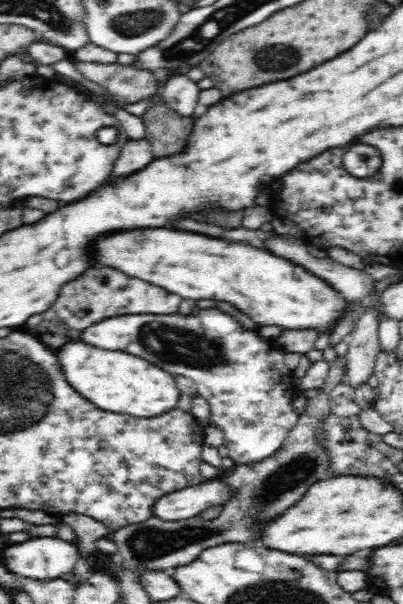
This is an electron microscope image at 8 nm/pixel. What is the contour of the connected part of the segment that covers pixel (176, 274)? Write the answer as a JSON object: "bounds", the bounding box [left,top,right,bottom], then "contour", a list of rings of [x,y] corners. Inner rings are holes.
{"bounds":[98,230,349,337],"contour":[[[136,230],[100,240],[98,262],[118,268],[134,278],[158,284],[183,299],[220,300],[249,316],[258,327],[315,330],[318,337],[331,335],[342,320],[349,300],[332,284],[306,267],[274,254],[262,244],[226,242],[182,230]]]}

